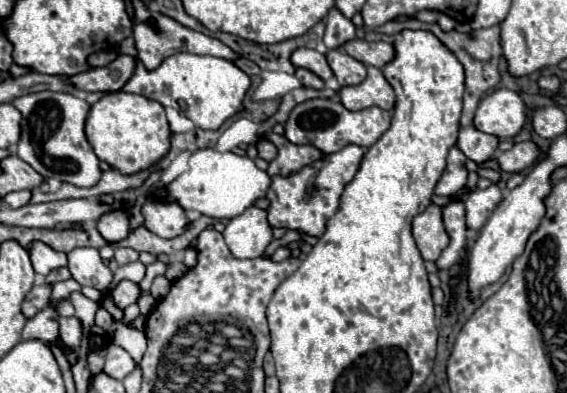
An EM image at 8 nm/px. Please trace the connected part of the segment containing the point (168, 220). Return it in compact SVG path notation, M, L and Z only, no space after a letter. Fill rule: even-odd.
M149 199L143 205L143 215L147 229L163 239L181 235L185 231L185 225L189 223L185 211L177 203L159 203Z

